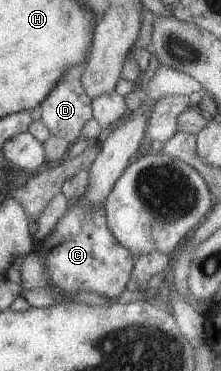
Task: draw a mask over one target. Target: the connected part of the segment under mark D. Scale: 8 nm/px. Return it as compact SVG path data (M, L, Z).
M86 63L71 66L63 72L63 76L59 76L59 80L55 82L55 86L51 88L45 96L45 100L39 104L40 121L45 124L45 128L51 135L65 140L69 144L75 143L79 138L79 130L87 120L92 117L91 99L85 94L83 85L81 84L81 74L85 70Z

